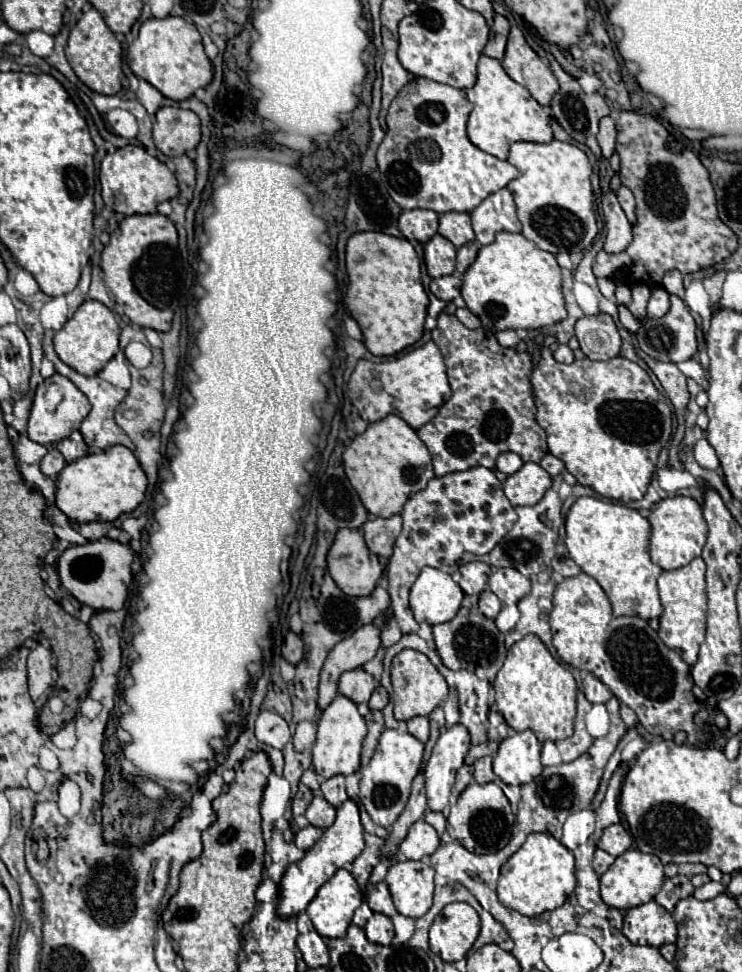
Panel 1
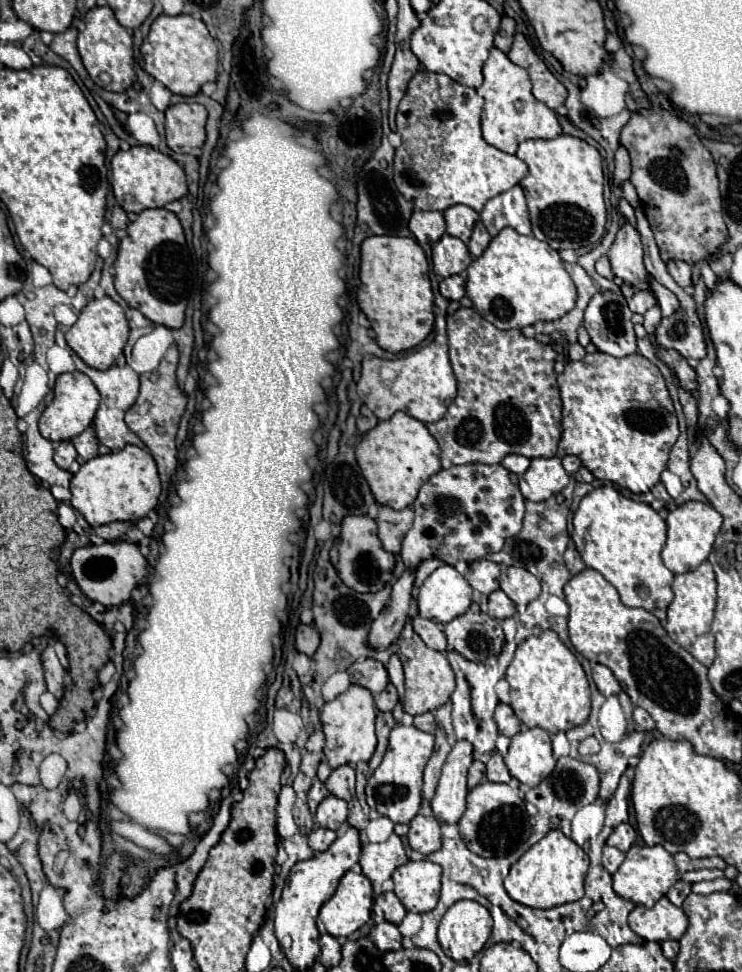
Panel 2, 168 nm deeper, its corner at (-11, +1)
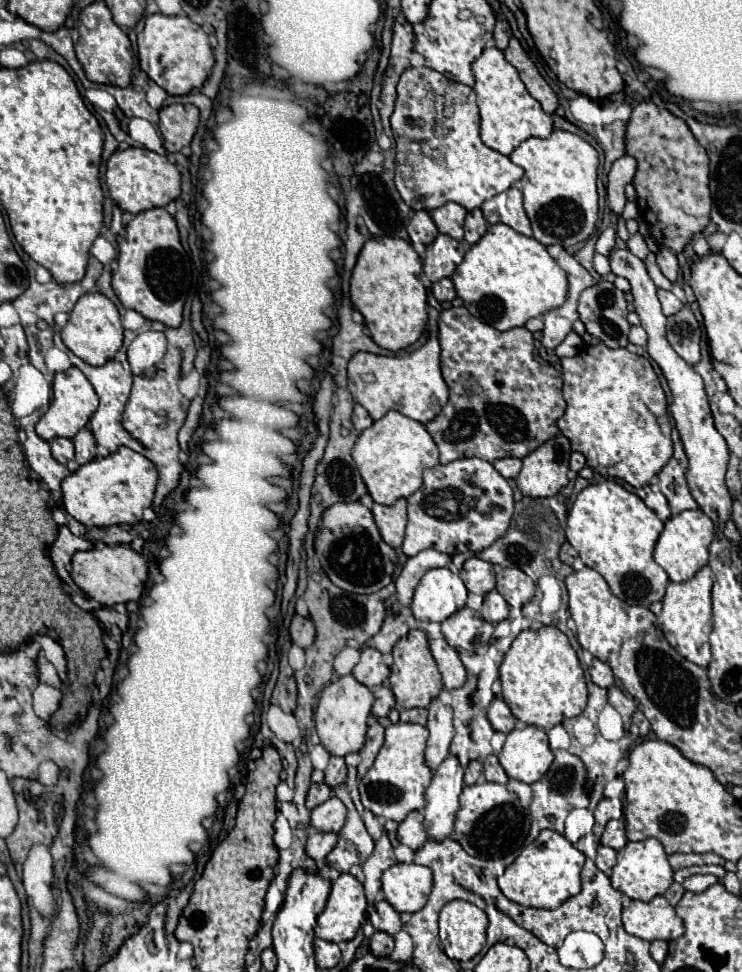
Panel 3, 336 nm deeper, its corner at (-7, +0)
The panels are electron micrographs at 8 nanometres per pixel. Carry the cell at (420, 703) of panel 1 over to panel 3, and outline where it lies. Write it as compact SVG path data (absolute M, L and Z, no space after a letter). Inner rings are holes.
M410 630L408 636L404 636L396 646L394 646L394 664L390 672L390 684L392 692L396 696L396 704L402 708L426 708L432 698L436 698L442 690L442 678L436 668L436 662L432 658L430 646L428 646L428 636L426 632L420 630Z

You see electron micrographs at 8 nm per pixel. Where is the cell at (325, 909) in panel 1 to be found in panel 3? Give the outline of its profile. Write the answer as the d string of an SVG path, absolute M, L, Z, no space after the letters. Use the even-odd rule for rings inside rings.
M340 874L340 878L332 882L332 890L324 912L318 916L318 938L336 942L336 944L352 940L360 930L362 922L366 922L366 916L362 916L362 912L366 912L364 886L352 874Z

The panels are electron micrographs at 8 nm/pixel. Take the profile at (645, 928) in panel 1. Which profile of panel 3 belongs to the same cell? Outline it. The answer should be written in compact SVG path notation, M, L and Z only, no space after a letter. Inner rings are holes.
M654 896L650 902L630 900L622 910L622 924L628 934L646 942L674 940L684 934L684 922L664 896Z

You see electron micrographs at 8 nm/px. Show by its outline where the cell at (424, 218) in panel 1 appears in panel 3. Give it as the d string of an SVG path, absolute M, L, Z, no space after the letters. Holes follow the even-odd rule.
M426 210L412 214L410 224L408 224L408 236L414 246L428 246L436 240L438 228Z

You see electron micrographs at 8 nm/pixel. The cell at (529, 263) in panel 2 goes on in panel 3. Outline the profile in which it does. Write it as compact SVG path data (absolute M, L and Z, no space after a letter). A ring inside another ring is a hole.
M502 222L490 226L488 232L470 246L462 264L452 274L452 282L466 310L496 330L524 326L526 320L560 306L564 294L568 294L564 270L560 270L556 260L546 252L546 246Z

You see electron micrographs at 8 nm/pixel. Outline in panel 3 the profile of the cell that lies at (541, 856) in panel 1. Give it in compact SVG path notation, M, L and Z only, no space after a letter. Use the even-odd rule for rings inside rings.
M542 830L540 836L526 846L498 878L498 886L502 894L516 904L532 908L558 908L562 902L580 892L582 866L584 854L580 850L576 850L562 834L554 830Z

